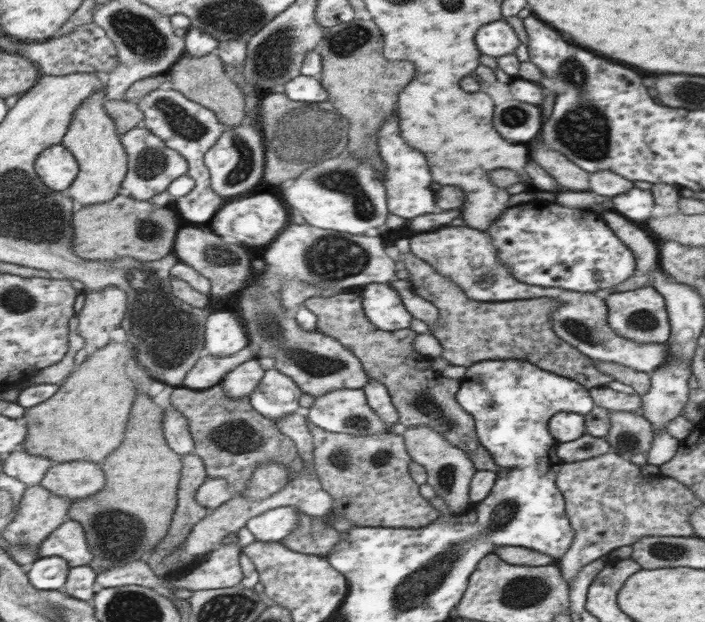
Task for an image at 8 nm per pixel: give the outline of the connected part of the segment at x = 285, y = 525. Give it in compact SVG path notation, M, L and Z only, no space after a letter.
M296 506L272 508L248 521L246 527L254 535L256 541L281 542L296 530L300 518L300 510Z

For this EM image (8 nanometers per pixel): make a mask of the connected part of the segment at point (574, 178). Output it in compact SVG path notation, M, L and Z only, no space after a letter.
M537 134L534 140L527 142L528 150L532 150L532 160L544 168L552 178L556 178L560 182L562 188L566 190L590 190L588 188L588 172L584 172L582 168L578 168L576 164L572 164L566 156L562 156L556 150L550 150L550 147L543 141L543 136Z

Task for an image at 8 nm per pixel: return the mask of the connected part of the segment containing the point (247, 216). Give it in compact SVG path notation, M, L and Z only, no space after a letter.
M256 194L256 196L248 196L244 200L232 202L228 204L212 222L212 228L216 230L216 234L220 236L232 236L232 240L250 244L250 246L264 246L274 242L274 238L284 230L288 222L288 214L286 208L282 206L282 202L272 196L272 194Z

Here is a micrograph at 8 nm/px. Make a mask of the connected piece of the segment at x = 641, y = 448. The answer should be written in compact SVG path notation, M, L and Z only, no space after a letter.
M611 411L611 427L606 439L611 443L612 450L624 458L648 452L655 437L651 422L642 413Z

